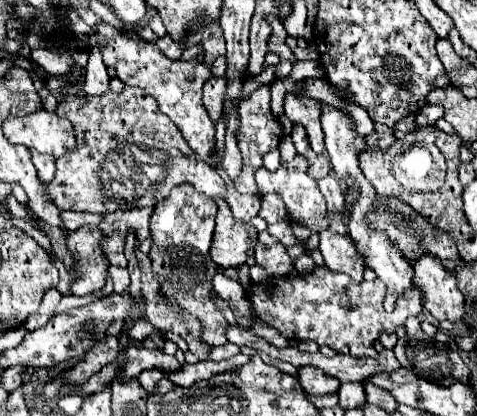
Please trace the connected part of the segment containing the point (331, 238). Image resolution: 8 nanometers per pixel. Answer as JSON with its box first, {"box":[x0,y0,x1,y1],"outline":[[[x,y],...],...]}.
{"box":[319,230,363,282],"outline":[[[325,230],[319,234],[319,250],[325,258],[325,264],[333,272],[349,274],[355,282],[363,280],[363,256],[355,250],[355,244],[349,236]]]}

